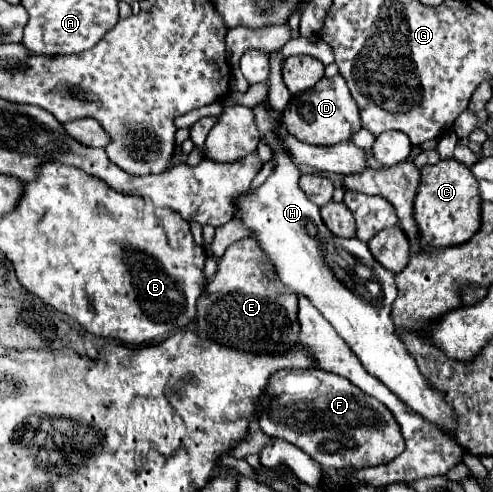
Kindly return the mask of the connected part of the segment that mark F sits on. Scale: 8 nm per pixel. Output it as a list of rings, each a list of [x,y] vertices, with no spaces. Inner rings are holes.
[[[319,368],[309,370],[279,370],[271,376],[269,390],[265,394],[265,410],[259,418],[259,426],[267,436],[283,438],[295,446],[299,446],[305,454],[317,460],[323,468],[367,468],[391,462],[405,448],[405,440],[401,436],[401,428],[393,418],[391,410],[379,400],[371,398],[369,412],[369,396],[351,384],[347,378],[339,374],[331,374]]]

